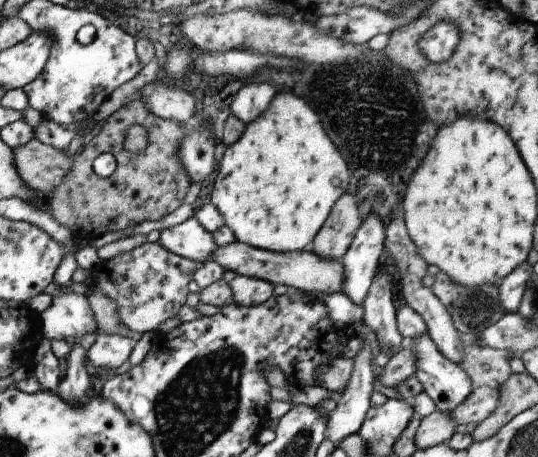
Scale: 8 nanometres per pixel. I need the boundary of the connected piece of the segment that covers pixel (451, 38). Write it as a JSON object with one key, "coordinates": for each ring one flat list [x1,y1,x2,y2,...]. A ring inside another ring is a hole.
{"coordinates":[[445,20,424,33,418,46,430,62,442,64,453,58,461,40,461,28,454,21]]}

